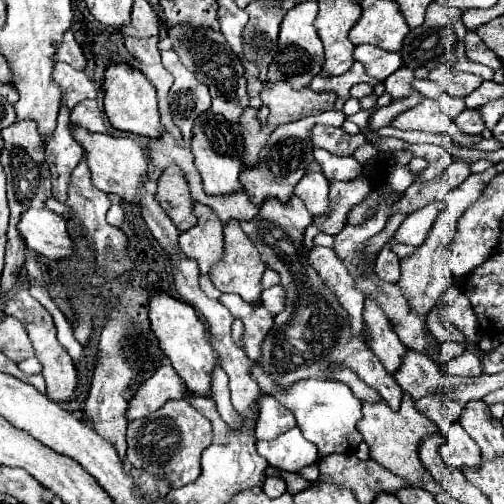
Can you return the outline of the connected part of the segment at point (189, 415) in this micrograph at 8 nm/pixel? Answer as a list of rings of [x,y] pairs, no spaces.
[[[168,401],[158,411],[150,413],[148,417],[136,419],[128,425],[126,441],[128,441],[128,461],[138,467],[146,469],[158,477],[166,475],[172,487],[182,487],[192,483],[200,475],[200,455],[210,445],[212,439],[212,425],[210,421],[190,405],[190,401]]]

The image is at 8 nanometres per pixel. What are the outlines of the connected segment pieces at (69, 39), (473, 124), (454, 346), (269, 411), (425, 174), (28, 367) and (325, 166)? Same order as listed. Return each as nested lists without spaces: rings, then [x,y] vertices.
[[[66,31],[66,33],[64,33],[64,39],[58,43],[58,49],[56,49],[54,59],[56,59],[56,61],[66,61],[66,63],[70,63],[74,69],[84,69],[86,59],[84,59],[84,53],[82,53],[80,45],[76,43],[72,31]]]
[[[468,109],[456,117],[456,125],[466,135],[480,135],[484,129],[484,121],[480,119],[480,115],[476,111],[468,111]]]
[[[448,341],[448,343],[444,343],[442,345],[442,363],[448,363],[448,361],[452,361],[454,357],[458,357],[460,353],[464,351],[464,347],[460,345],[460,343],[456,343],[456,341]]]
[[[272,395],[262,397],[260,407],[260,421],[256,421],[256,439],[274,439],[280,433],[292,429],[296,425],[296,419],[290,409],[286,409],[282,403],[278,403]]]
[[[410,145],[410,151],[414,157],[424,157],[428,161],[428,167],[414,179],[414,183],[428,183],[432,179],[436,179],[442,169],[446,169],[448,165],[452,165],[452,155],[438,145]]]
[[[28,357],[26,361],[20,361],[18,367],[20,367],[20,371],[24,371],[26,375],[34,375],[34,373],[40,373],[40,371],[42,371],[42,363],[40,363],[36,357]]]
[[[314,149],[314,159],[320,163],[328,181],[354,181],[360,177],[360,163],[354,157],[336,157],[328,151]]]

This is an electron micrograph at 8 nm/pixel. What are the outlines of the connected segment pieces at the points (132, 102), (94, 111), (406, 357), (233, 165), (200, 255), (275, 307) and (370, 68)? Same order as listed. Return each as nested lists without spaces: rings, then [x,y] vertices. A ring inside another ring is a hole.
[[[126,63],[112,65],[106,71],[104,89],[106,89],[104,111],[114,129],[150,137],[150,139],[158,139],[162,135],[162,123],[160,123],[160,113],[158,113],[158,103],[156,103],[156,89],[138,69],[130,67]]]
[[[88,99],[88,101],[82,101],[80,105],[76,105],[72,109],[70,123],[76,127],[84,127],[90,133],[106,133],[102,111],[94,99],[92,101]]]
[[[406,349],[402,355],[402,363],[394,373],[396,383],[412,395],[412,399],[424,397],[432,391],[444,391],[448,387],[448,379],[426,355]]]
[[[212,111],[200,115],[198,121],[194,121],[194,139],[190,141],[190,149],[194,153],[194,163],[202,175],[202,185],[206,195],[218,197],[242,191],[240,173],[244,167],[242,161],[244,141],[242,141],[242,127],[238,123],[230,123]]]
[[[194,203],[194,213],[198,217],[198,223],[180,233],[180,249],[186,257],[198,261],[200,273],[208,275],[210,269],[222,261],[224,253],[224,235],[222,235],[222,223],[218,221],[216,213],[208,209],[202,203]]]
[[[274,285],[270,289],[264,289],[262,291],[262,305],[272,313],[280,313],[282,307],[284,307],[284,291],[280,285]]]
[[[358,45],[354,51],[354,59],[366,67],[366,73],[372,73],[372,77],[380,81],[402,67],[402,59],[398,53],[390,53],[374,45]]]

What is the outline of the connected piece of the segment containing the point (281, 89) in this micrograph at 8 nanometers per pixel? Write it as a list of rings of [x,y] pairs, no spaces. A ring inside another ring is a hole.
[[[286,81],[266,83],[260,95],[264,105],[270,109],[268,125],[272,127],[328,111],[336,101],[334,93],[316,93],[310,87],[294,91]]]

